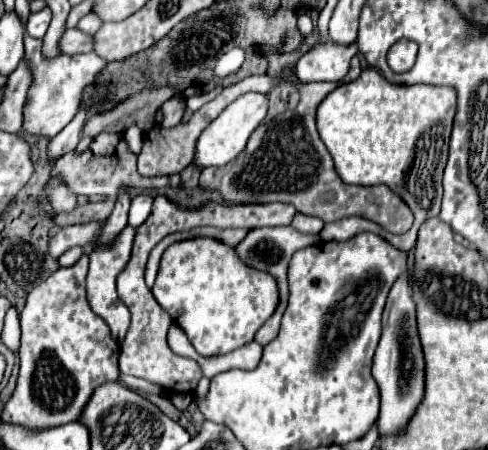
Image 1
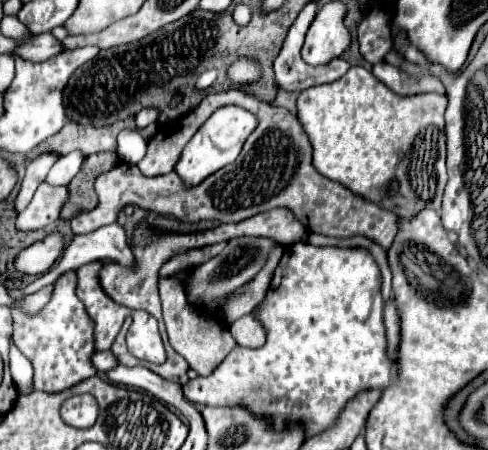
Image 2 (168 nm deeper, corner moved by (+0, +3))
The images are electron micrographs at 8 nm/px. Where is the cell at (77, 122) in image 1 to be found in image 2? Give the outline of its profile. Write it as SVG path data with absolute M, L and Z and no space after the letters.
M42 154L42 156L38 156L36 160L32 160L26 166L26 174L24 174L22 182L20 182L20 190L18 190L18 196L14 200L14 210L16 212L22 212L28 206L28 202L32 200L36 188L44 182L48 170L52 168L52 164L56 160L58 160L56 154Z

